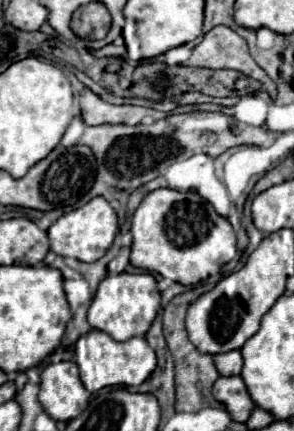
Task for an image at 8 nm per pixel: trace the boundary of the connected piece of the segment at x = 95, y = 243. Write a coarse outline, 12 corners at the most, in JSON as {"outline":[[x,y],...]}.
{"outline":[[97,196],[63,214],[47,234],[55,254],[95,262],[119,224]]}

